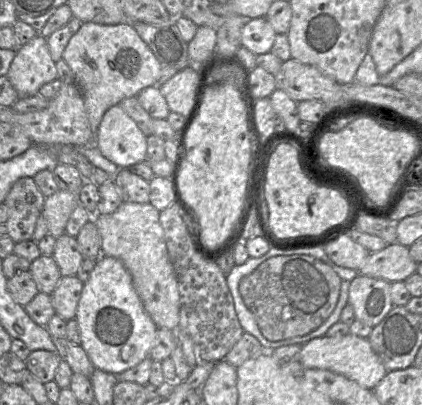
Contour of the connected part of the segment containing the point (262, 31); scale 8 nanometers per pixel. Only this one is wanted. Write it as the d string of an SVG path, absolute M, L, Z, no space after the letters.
M266 17L247 19L241 31L241 46L255 55L271 51L277 33Z

